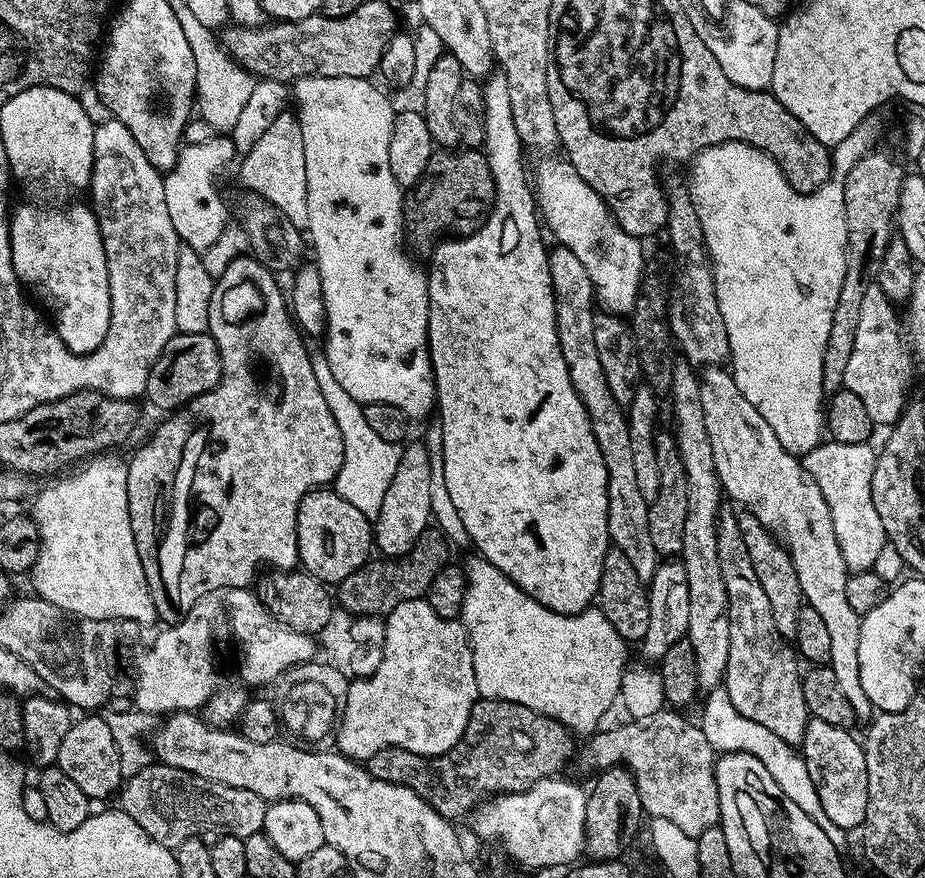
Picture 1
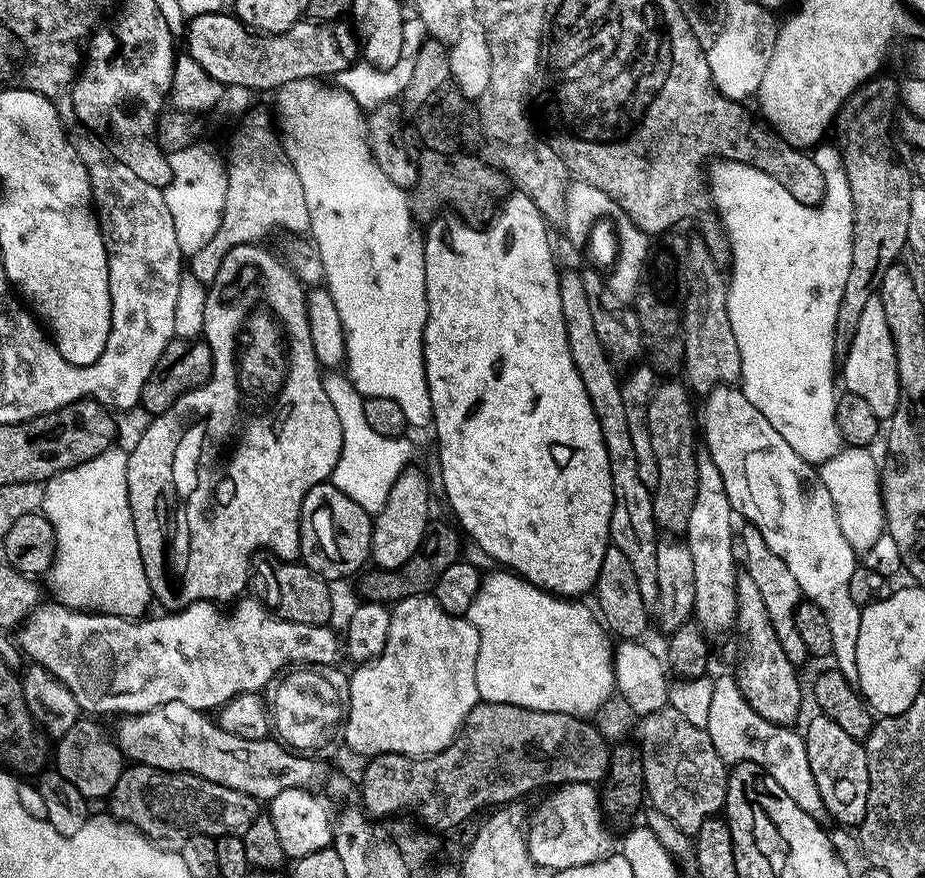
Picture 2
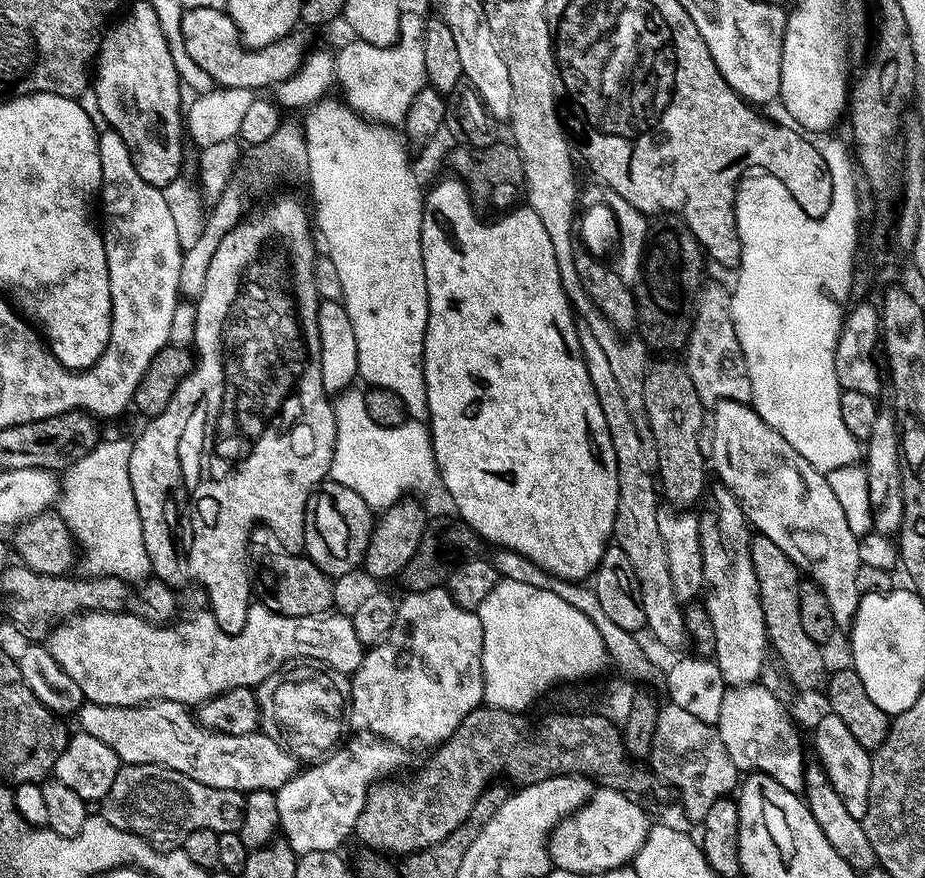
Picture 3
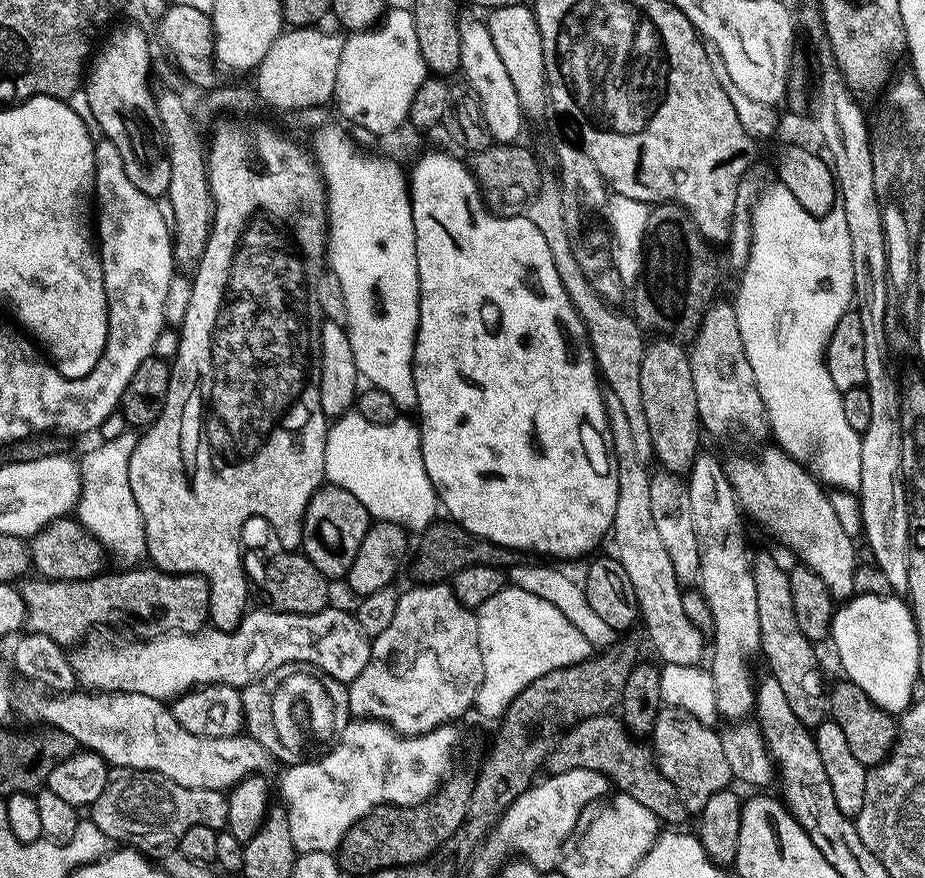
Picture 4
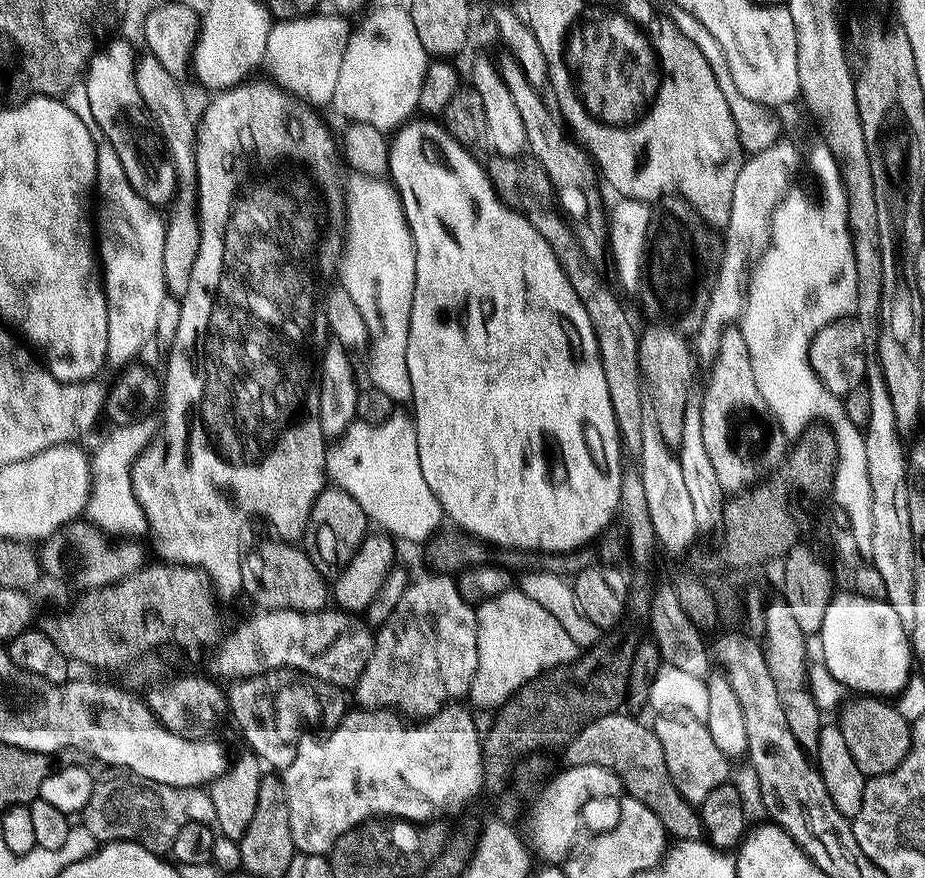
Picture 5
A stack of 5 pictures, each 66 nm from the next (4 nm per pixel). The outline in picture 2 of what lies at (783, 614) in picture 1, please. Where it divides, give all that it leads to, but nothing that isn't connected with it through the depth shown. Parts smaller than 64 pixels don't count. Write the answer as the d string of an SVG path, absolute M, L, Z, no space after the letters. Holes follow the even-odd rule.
M745 523L743 525L744 533L739 533L738 540L744 543L744 556L742 552L742 568L750 577L754 578L754 586L758 586L758 594L762 594L762 602L766 606L766 615L770 618L770 626L774 626L774 634L786 650L786 658L797 666L803 665L803 660L809 659L806 646L802 643L801 636L798 635L798 626L794 626L794 614L802 602L798 578L794 578L792 571L786 567L786 562L766 546L766 538L758 534L758 530L753 524Z

